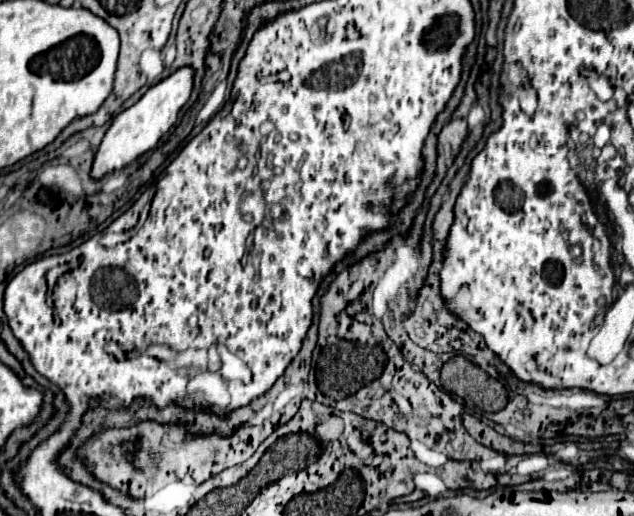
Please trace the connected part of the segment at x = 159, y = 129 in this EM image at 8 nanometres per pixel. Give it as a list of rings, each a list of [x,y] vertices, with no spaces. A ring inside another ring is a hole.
[[[180,67],[170,77],[152,85],[132,107],[118,113],[94,155],[94,163],[90,169],[92,179],[102,179],[112,171],[124,169],[130,163],[134,163],[140,155],[154,149],[160,137],[168,133],[170,127],[176,123],[180,109],[188,103],[192,95],[192,87],[194,87],[194,67]]]

